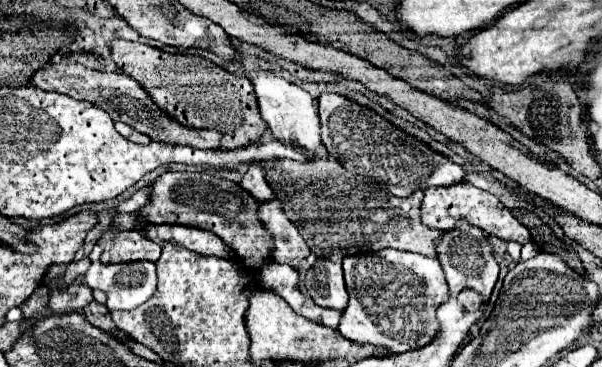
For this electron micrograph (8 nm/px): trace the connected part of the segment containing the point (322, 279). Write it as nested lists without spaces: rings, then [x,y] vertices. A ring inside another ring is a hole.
[[[317,258],[315,264],[307,270],[305,288],[309,296],[325,308],[341,310],[347,306],[347,290],[343,282],[343,268],[339,262],[329,258]]]

